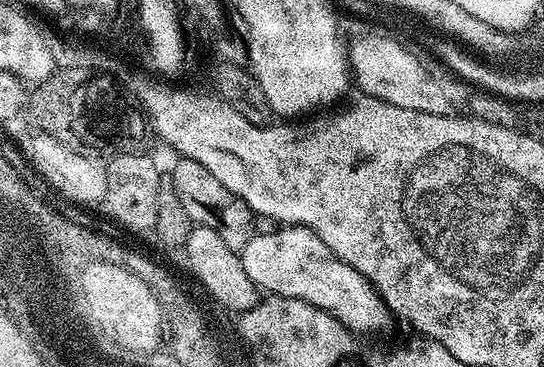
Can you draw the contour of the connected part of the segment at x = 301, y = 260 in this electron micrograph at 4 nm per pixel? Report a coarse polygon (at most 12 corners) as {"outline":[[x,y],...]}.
{"outline":[[301,225],[239,250],[268,295],[302,299],[357,335],[390,308],[350,263]]}

